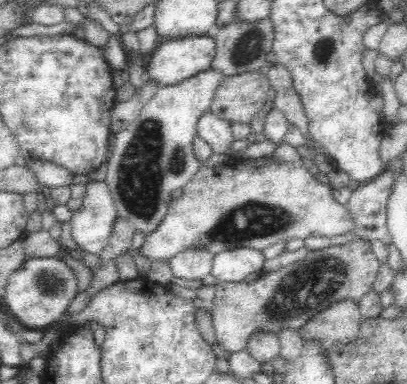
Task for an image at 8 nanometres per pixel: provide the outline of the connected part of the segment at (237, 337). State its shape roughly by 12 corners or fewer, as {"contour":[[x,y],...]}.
{"contour":[[371,240],[312,251],[251,283],[219,281],[216,343],[299,330],[358,304],[380,261]]}

